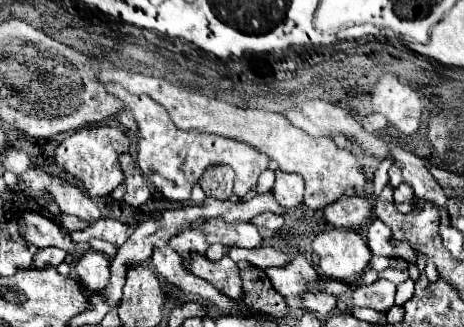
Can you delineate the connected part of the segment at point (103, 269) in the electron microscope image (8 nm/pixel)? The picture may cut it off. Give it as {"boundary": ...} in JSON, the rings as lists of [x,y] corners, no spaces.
{"boundary":[[[89,251],[79,259],[75,273],[87,289],[103,289],[109,283],[109,257]]]}

